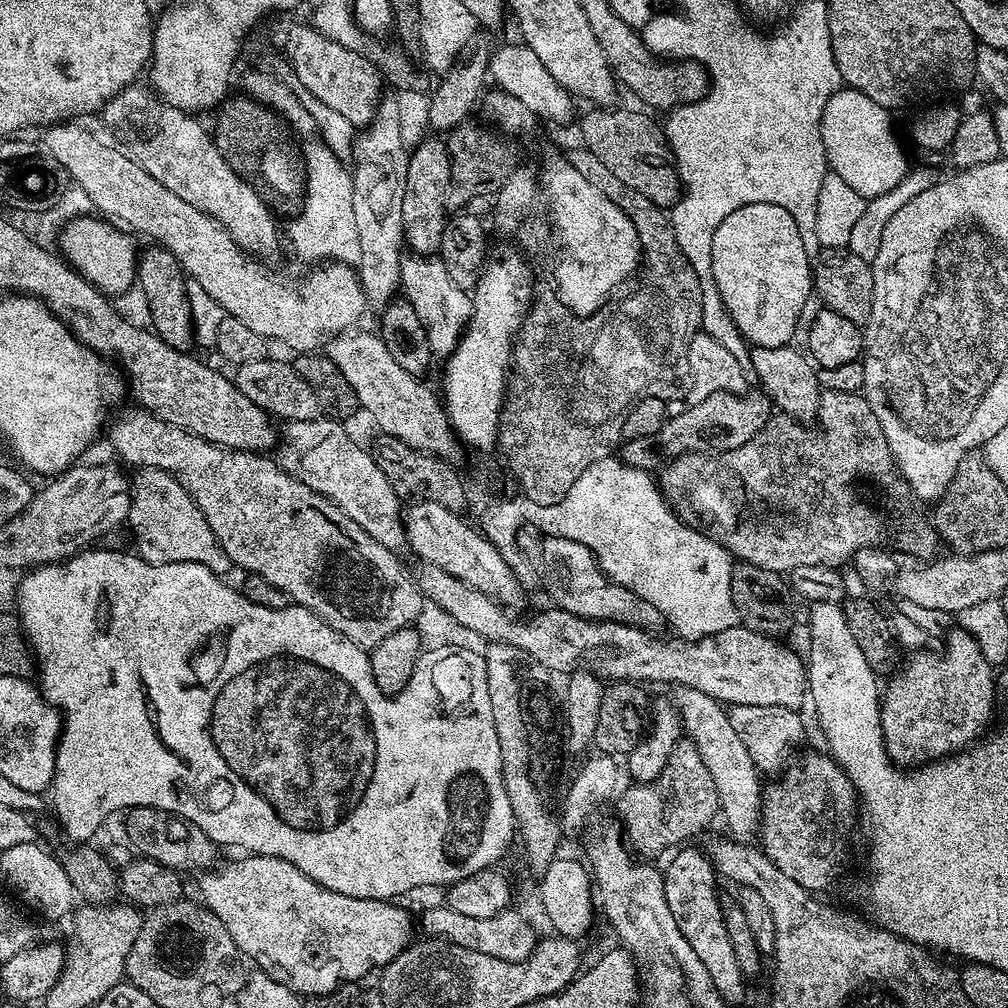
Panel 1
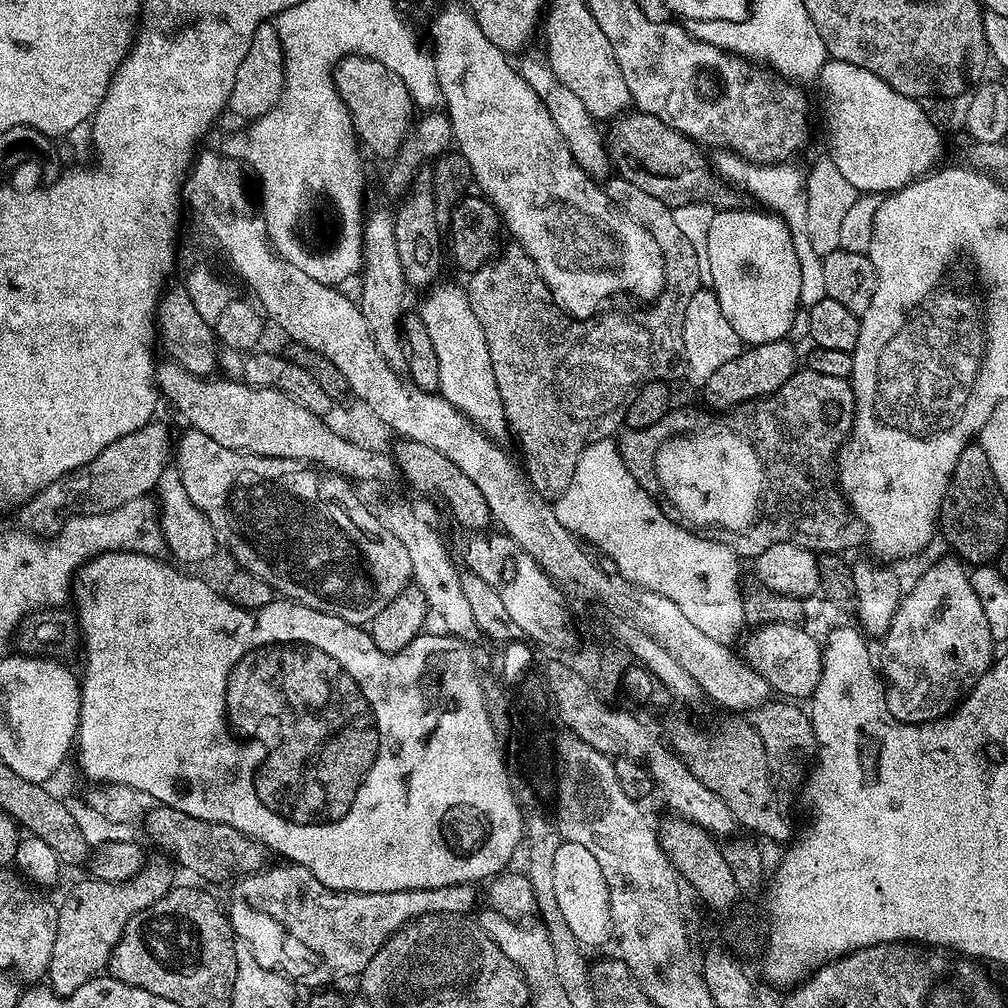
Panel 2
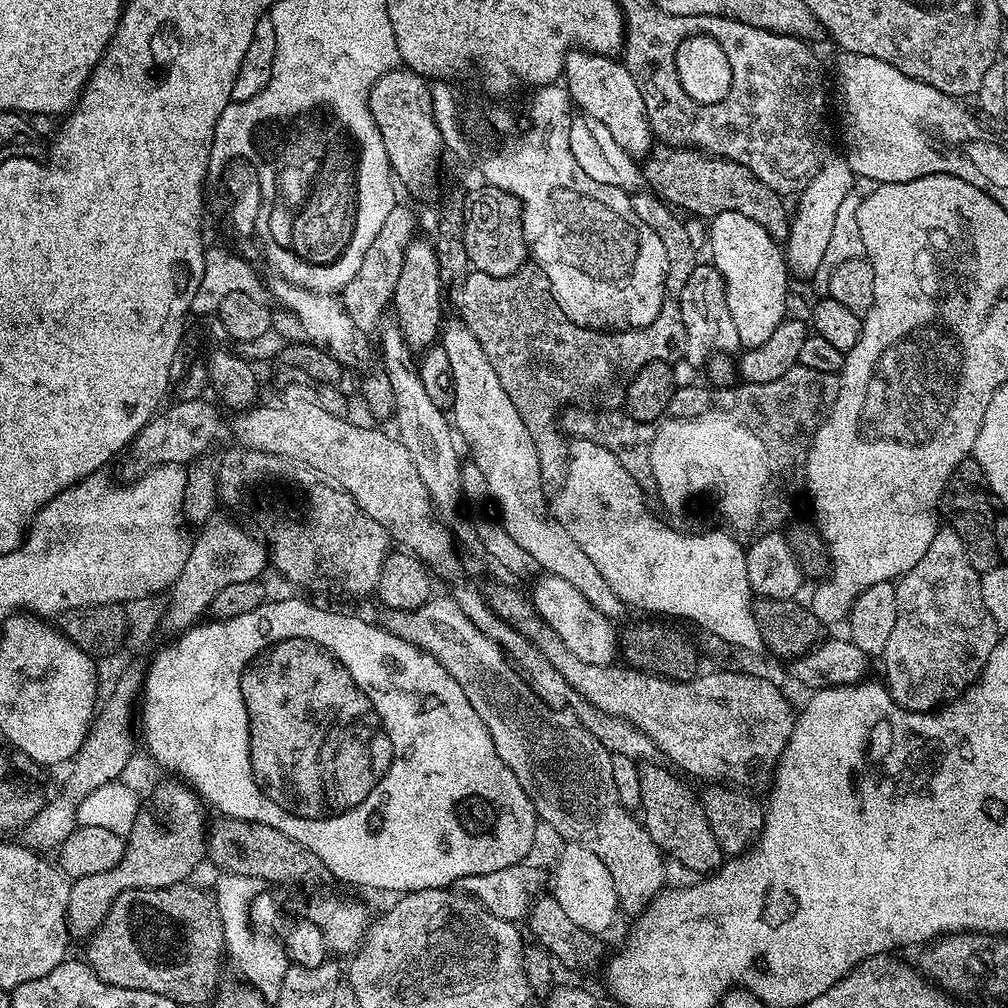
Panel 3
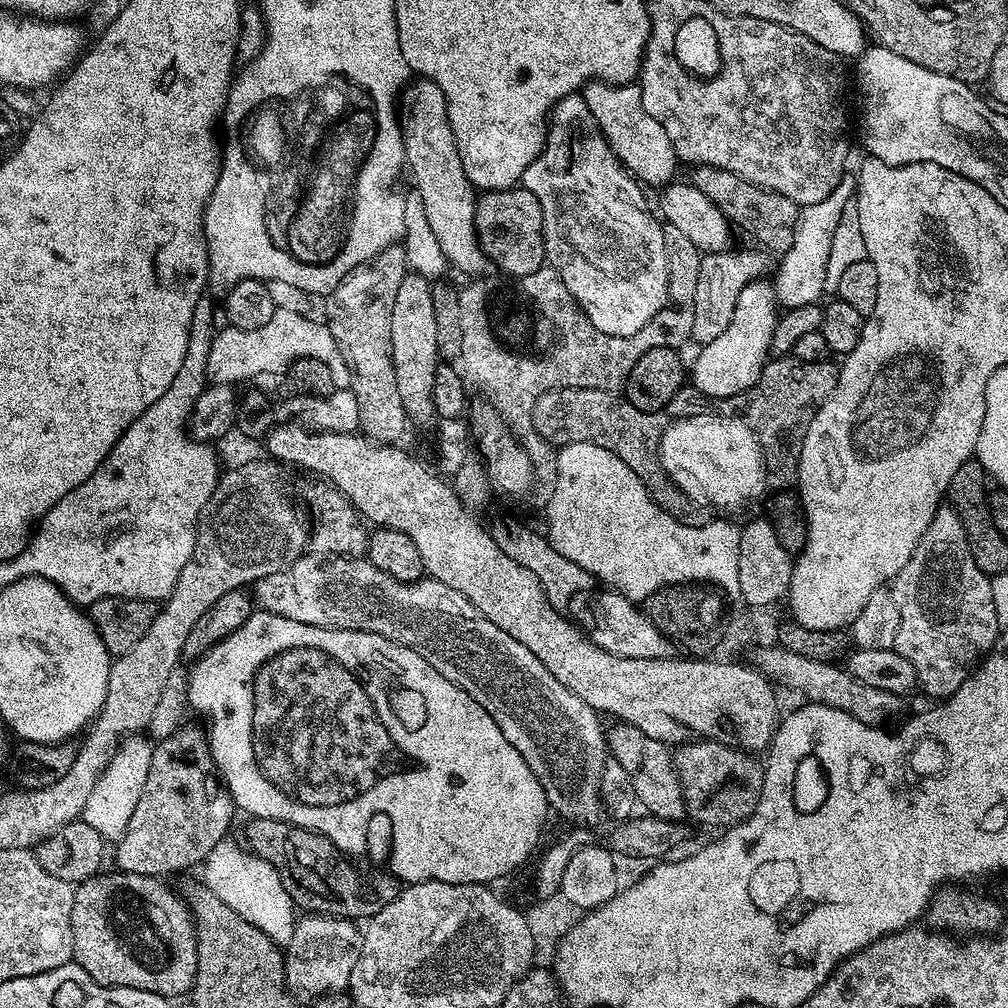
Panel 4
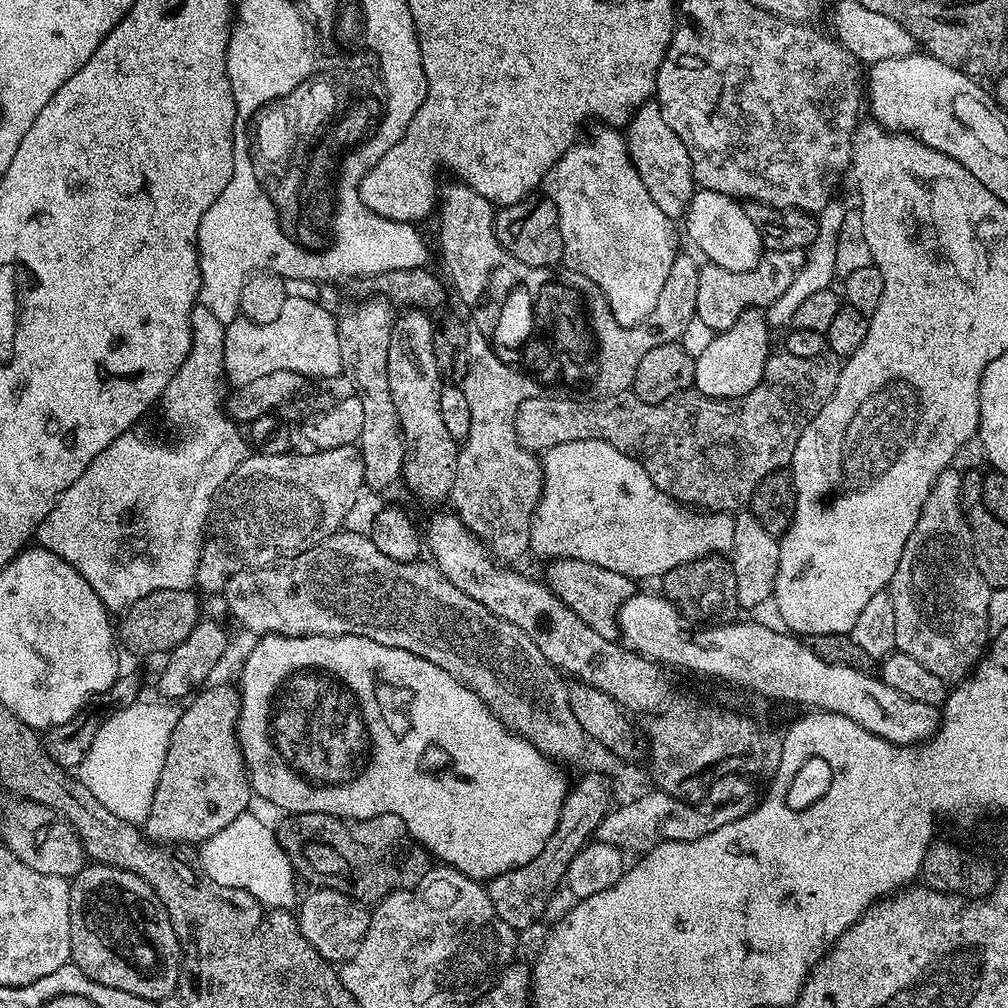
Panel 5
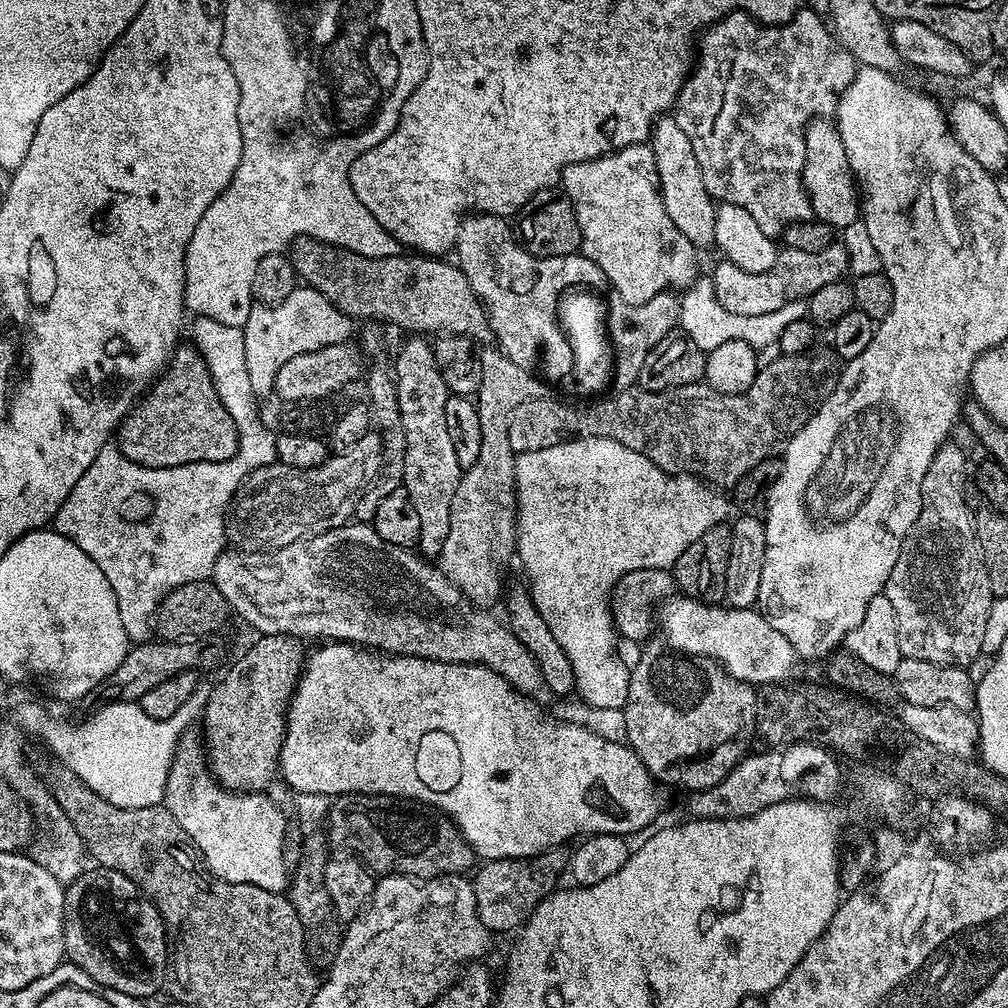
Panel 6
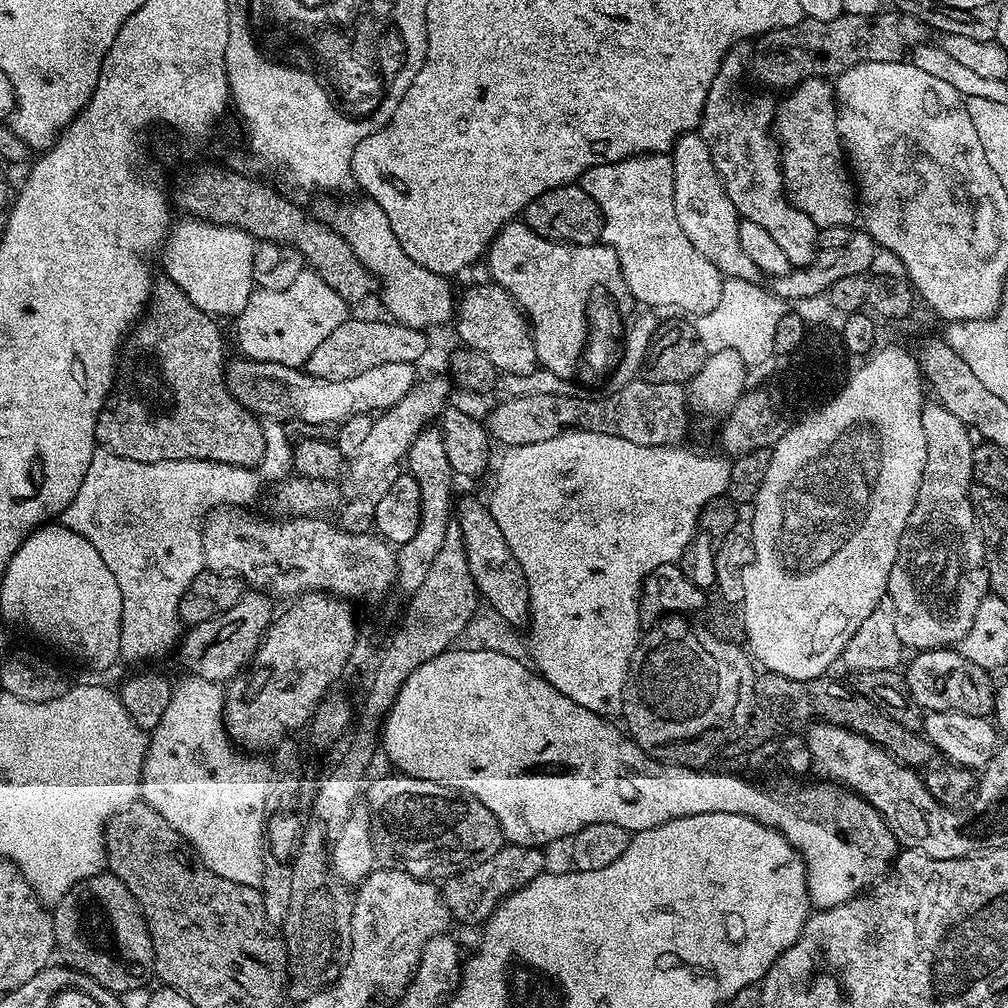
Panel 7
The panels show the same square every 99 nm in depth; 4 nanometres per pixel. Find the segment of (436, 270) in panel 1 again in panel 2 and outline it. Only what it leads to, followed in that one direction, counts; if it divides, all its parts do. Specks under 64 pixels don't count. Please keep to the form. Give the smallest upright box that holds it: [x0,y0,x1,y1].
[418,288,505,440]

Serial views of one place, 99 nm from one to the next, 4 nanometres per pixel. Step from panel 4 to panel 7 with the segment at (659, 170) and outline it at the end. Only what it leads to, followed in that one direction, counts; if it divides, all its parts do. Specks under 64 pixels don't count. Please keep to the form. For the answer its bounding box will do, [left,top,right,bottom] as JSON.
[670,130,762,281]

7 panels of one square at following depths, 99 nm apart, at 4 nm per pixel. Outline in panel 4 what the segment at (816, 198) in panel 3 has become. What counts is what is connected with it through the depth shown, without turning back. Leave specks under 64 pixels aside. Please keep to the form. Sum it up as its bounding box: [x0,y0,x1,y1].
[774,174,856,310]

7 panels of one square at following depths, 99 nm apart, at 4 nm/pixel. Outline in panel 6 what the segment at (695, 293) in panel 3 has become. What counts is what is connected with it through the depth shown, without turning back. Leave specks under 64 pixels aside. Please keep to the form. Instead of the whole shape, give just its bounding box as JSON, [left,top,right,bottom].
[710,242,849,314]

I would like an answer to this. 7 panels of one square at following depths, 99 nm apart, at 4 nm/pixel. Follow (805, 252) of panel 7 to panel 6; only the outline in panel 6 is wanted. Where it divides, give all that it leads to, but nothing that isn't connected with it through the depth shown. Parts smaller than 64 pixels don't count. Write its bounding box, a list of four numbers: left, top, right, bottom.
[674,6,857,238]

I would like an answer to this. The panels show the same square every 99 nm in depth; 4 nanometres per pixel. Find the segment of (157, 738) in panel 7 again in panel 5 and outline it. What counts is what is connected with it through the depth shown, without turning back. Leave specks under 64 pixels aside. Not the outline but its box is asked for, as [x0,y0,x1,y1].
[199,814,298,909]

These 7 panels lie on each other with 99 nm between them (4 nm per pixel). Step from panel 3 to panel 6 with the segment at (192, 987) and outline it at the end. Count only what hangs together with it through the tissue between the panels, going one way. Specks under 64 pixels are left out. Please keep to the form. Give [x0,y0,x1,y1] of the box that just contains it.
[64,866,170,998]

